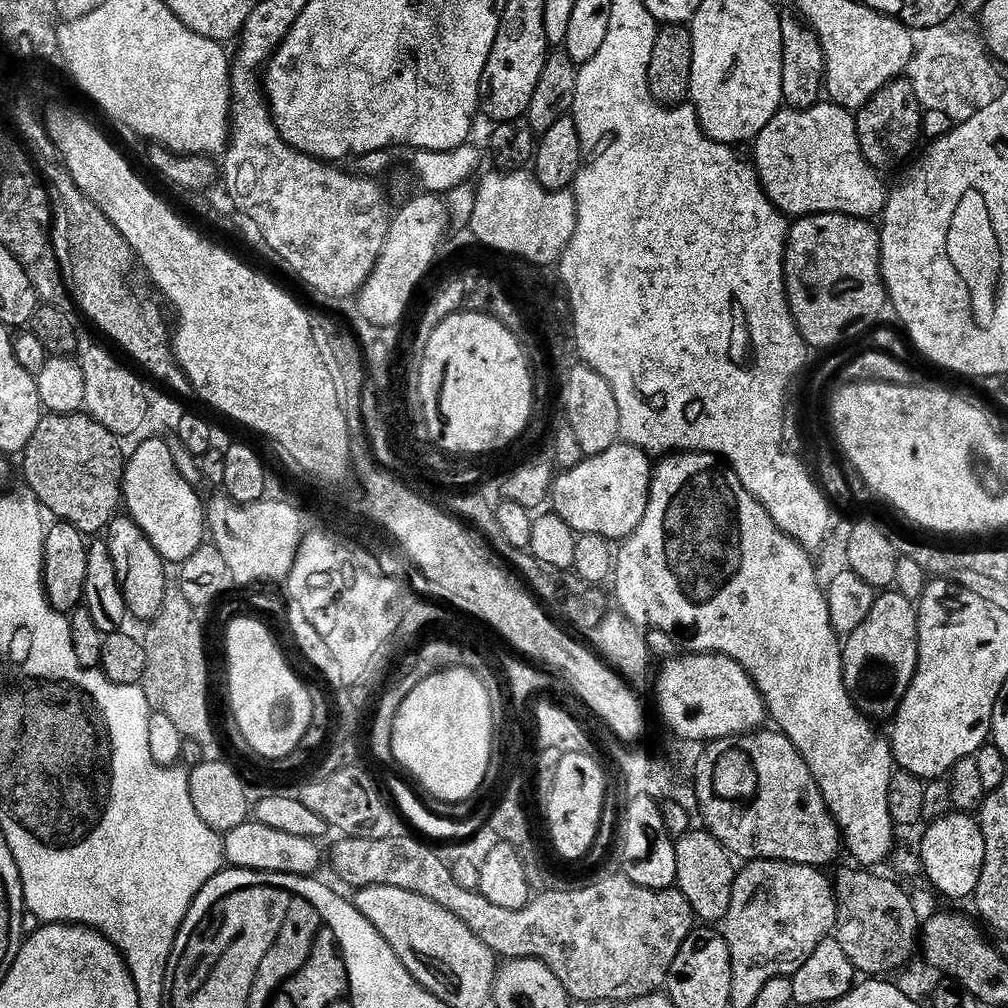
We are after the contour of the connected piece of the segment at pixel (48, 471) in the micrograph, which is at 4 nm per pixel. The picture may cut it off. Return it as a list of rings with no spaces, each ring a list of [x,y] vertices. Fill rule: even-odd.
[[[48,414],[41,419],[34,438],[22,450],[24,474],[28,478],[31,495],[40,501],[45,509],[57,512],[61,521],[73,524],[79,532],[91,534],[109,527],[117,519],[116,512],[122,508],[124,491],[124,470],[126,452],[120,449],[121,437],[109,428],[93,420],[88,414],[55,415]]]

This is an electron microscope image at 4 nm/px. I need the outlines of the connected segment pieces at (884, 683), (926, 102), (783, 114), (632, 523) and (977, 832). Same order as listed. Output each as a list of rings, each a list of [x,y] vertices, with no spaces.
[[[899,590],[881,591],[869,617],[846,640],[846,668],[851,675],[852,672],[856,675],[868,699],[867,711],[873,717],[895,717],[914,682],[919,665],[920,613],[917,601]]]
[[[958,12],[945,23],[917,29],[914,35],[917,41],[927,43],[926,48],[917,47],[909,65],[923,109],[936,114],[946,110],[949,117],[954,118],[958,114],[968,115],[977,107],[992,102],[1000,90],[1000,78],[996,68],[988,64],[985,57],[989,44],[979,25],[972,25],[963,13]]]
[[[817,102],[809,108],[781,107],[773,118],[755,137],[756,156],[754,164],[769,195],[791,216],[803,218],[817,212],[841,212],[844,216],[876,218],[888,204],[889,189],[884,189],[884,180],[872,169],[864,144],[860,141],[860,128],[849,109],[835,102]]]
[[[621,442],[560,473],[550,493],[550,504],[578,534],[606,536],[613,542],[623,542],[646,518],[652,494],[654,460],[645,449]]]
[[[956,810],[947,816],[931,821],[928,833],[918,847],[923,861],[923,871],[932,879],[932,884],[944,896],[968,896],[975,893],[979,878],[986,869],[984,859],[990,856],[990,844],[986,839],[981,821],[972,814]]]

